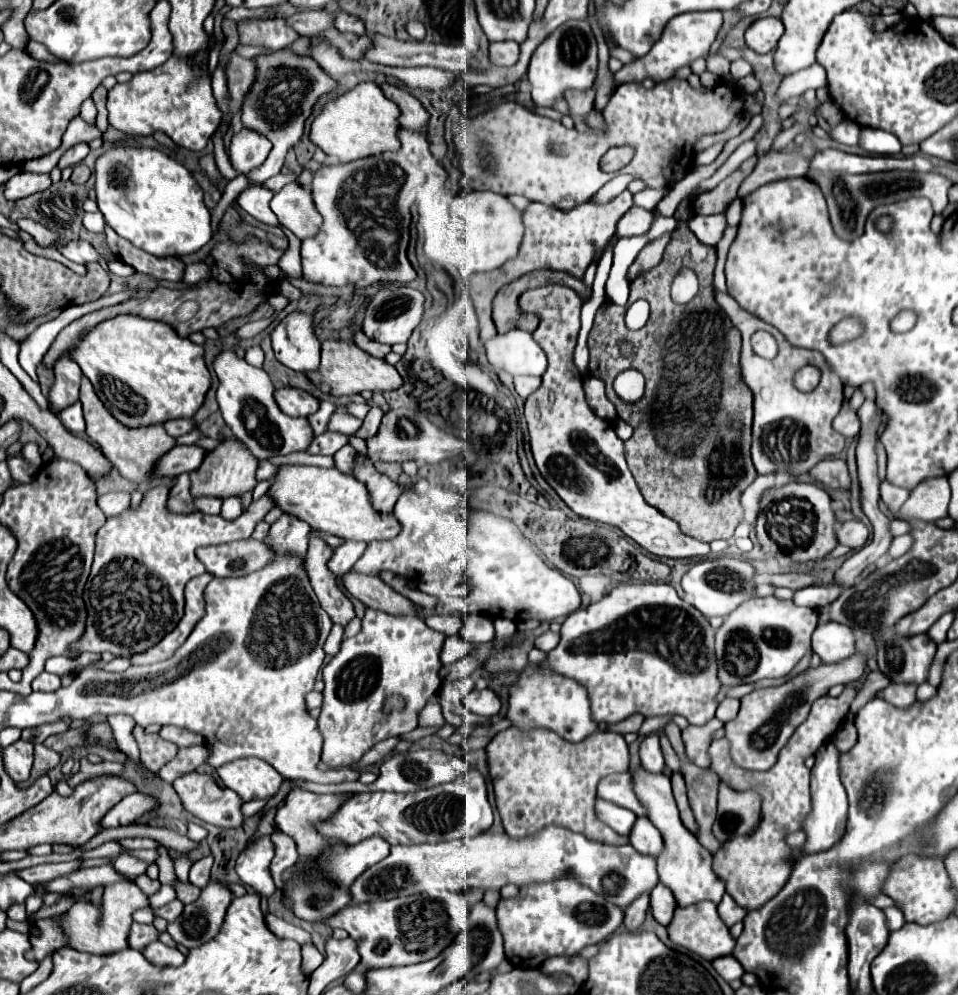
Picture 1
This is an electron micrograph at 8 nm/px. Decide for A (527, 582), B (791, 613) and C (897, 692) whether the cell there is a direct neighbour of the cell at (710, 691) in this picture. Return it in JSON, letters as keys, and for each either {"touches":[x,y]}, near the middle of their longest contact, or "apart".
{"A":{"touches":[570,614]},"B":{"touches":[717,674]},"C":"apart"}

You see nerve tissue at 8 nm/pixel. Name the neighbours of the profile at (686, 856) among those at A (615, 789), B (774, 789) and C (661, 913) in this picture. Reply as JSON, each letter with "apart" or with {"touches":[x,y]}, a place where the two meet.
{"A":{"touches":[636,795]},"B":{"touches":[716,874]},"C":{"touches":[670,892]}}

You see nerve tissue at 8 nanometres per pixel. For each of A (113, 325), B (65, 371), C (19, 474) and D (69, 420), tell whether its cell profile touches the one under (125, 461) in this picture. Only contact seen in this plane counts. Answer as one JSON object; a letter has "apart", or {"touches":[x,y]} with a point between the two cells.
{"A":{"touches":[110,411]},"B":{"touches":[79,387]},"C":"apart","D":{"touches":[82,415]}}

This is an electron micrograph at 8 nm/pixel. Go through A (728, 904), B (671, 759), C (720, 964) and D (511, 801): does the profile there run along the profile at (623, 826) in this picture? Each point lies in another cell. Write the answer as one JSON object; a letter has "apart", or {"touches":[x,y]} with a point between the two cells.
{"A":"apart","B":"apart","C":"apart","D":{"touches":[604,822]}}

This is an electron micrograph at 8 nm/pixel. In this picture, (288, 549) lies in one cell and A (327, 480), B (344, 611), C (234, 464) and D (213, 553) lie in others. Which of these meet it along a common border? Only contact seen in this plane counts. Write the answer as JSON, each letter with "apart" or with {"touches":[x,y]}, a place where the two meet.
{"A":{"touches":[300,520]},"B":{"touches":[307,550]},"C":"apart","D":{"touches":[268,548]}}

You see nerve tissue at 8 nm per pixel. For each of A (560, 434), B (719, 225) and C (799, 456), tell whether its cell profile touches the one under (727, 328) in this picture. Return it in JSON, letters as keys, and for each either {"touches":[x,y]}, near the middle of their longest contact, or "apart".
{"A":{"touches":[654,506]},"B":{"touches":[696,236]},"C":{"touches":[739,352]}}

